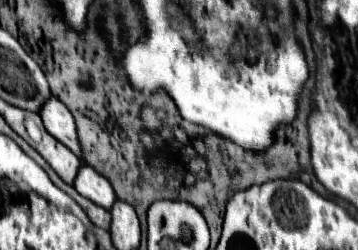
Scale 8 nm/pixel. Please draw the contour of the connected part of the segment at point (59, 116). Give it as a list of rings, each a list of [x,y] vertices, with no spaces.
[[[54,96],[46,100],[46,106],[42,106],[42,112],[38,112],[42,118],[44,128],[58,140],[62,142],[68,150],[72,150],[76,156],[80,154],[80,144],[76,136],[76,124],[72,114],[66,110],[62,102],[58,102]]]

